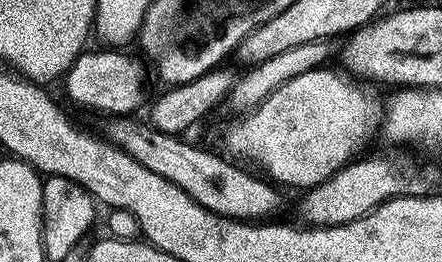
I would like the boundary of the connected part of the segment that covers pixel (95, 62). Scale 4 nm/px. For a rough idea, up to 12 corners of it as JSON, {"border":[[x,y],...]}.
{"border":[[83,50],[64,76],[78,107],[130,117],[146,99],[141,58]]}

